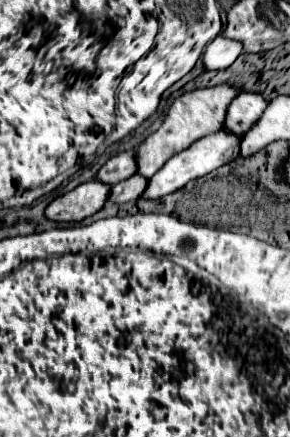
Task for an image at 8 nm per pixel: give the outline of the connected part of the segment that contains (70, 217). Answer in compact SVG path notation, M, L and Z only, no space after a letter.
M88 181L78 185L76 189L56 197L44 211L46 219L56 223L78 223L96 211L100 211L106 203L106 195L110 193L110 187L106 183Z

